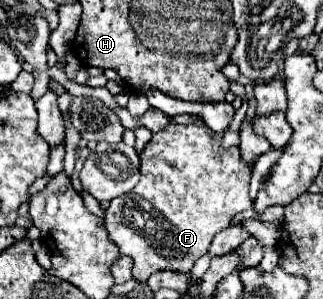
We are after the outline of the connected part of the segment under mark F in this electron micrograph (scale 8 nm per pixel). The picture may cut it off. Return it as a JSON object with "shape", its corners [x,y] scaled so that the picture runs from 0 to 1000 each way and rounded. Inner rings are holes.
{"shape":[[[539,415],[483,441],[433,515],[433,609],[384,656],[341,676],[322,716],[322,756],[334,796],[365,823],[378,856],[409,863],[409,923],[452,943],[471,910],[557,903],[588,910],[601,876],[644,843],[644,823],[669,776],[706,763],[718,729],[768,696],[780,669],[768,656],[780,569],[749,542],[737,488],[693,495],[687,448],[650,441],[632,415]]]}

